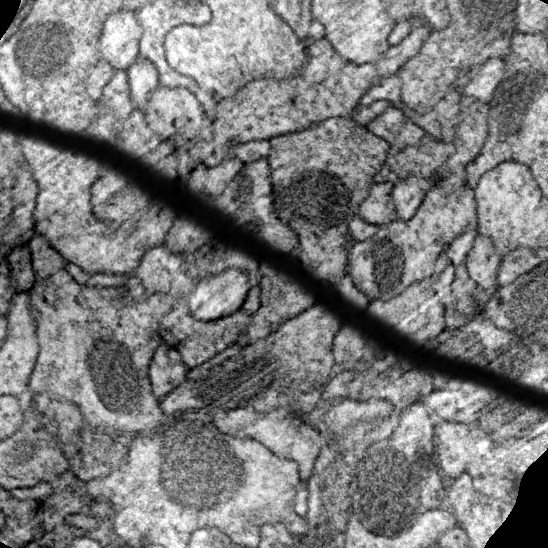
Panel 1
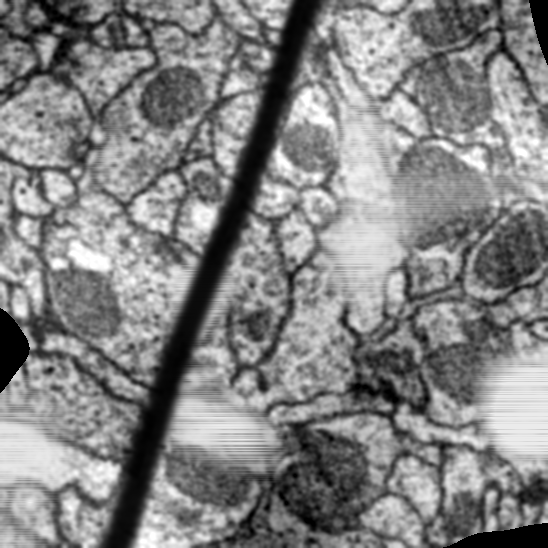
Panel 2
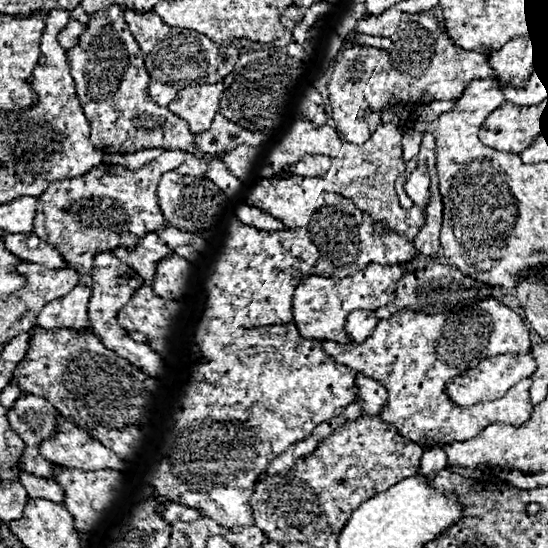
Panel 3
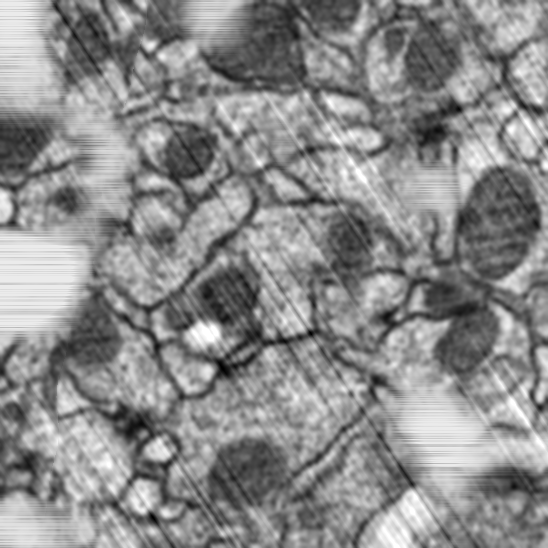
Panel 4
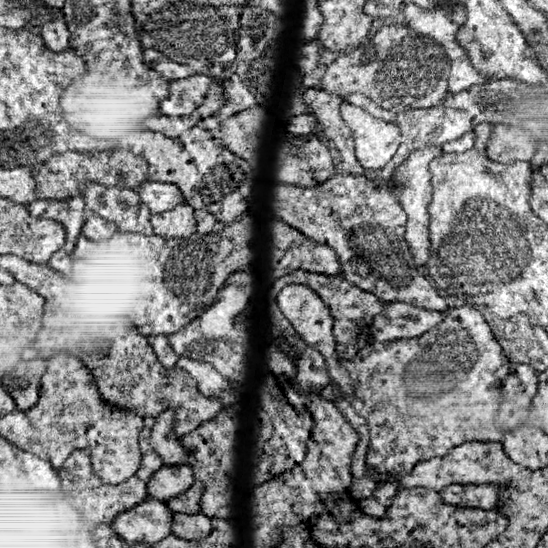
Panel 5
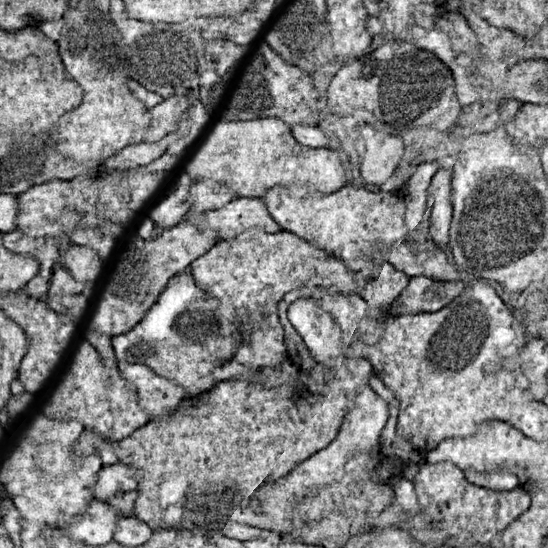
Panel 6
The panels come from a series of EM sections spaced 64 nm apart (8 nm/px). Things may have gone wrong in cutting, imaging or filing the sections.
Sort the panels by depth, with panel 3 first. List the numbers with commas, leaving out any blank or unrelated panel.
3, 4, 2, 6, 5, 1

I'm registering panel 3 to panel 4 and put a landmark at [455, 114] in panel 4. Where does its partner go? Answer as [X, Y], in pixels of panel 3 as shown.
[436, 105]

